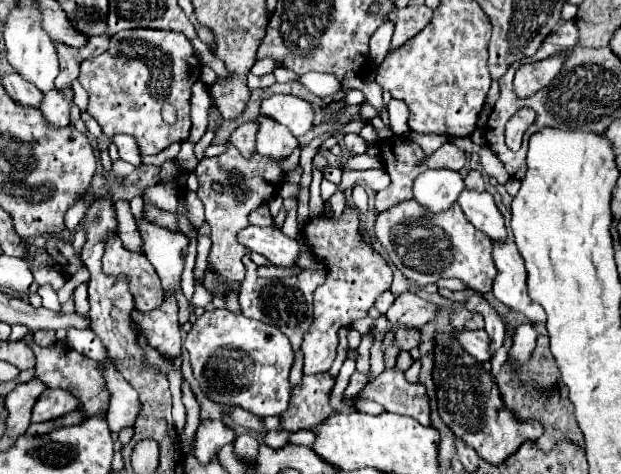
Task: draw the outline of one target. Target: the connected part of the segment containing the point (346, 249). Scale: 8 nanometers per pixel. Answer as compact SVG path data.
M346 204L340 218L318 216L308 220L300 230L304 242L312 248L312 254L326 268L326 282L318 290L314 290L314 322L304 334L302 342L305 375L329 370L337 355L338 330L350 326L360 318L366 318L374 300L392 284L390 266L370 244L364 242L358 228L358 210Z

